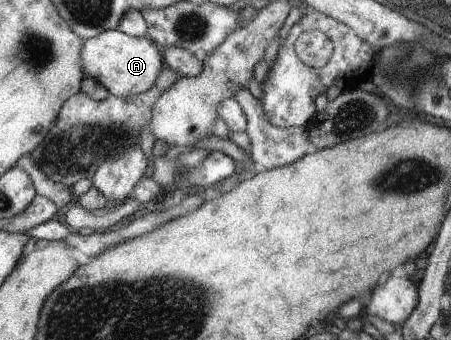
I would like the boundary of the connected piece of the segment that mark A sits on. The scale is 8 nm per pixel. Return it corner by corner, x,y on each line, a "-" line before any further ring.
109,29
97,37
84,40
82,65
86,76
97,79
116,97
130,97
147,92
158,82
163,68
163,57
157,43
146,36
134,37
117,29

